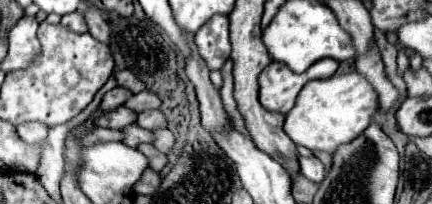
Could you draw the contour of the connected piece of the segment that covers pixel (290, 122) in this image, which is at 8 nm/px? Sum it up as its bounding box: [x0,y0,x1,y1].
[284,73,378,153]

